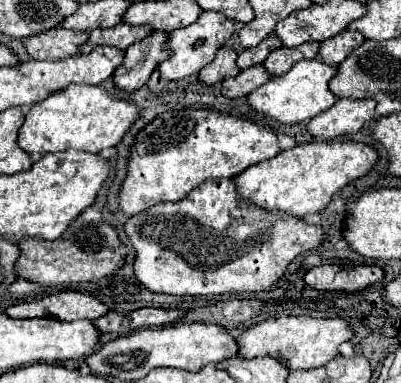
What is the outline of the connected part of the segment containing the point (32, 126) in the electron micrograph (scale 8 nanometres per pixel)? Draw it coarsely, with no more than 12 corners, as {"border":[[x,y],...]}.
{"border":[[67,86],[31,106],[19,146],[115,146],[137,106],[99,86]]}

